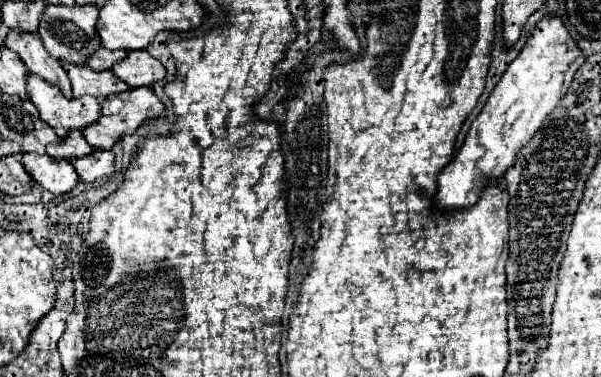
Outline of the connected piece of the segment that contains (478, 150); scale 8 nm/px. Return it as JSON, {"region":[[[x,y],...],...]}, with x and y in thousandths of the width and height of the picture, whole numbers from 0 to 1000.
{"region":[[[903,42],[864,149],[847,170],[820,233],[797,308],[787,318],[774,382],[754,430],[730,462],[724,546],[734,562],[787,546],[807,488],[830,477],[844,446],[854,440],[860,403],[884,371],[910,302],[917,302],[930,265],[943,249],[953,202],[970,164],[973,143],[950,101],[940,64],[927,42]]]}

